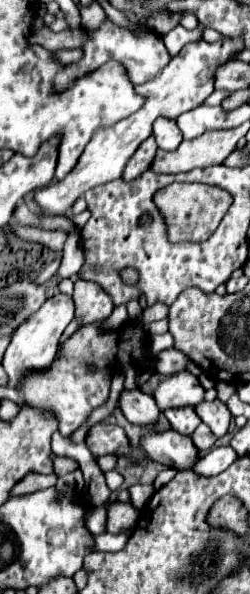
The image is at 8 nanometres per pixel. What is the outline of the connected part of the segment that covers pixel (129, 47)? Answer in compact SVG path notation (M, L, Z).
M106 21L98 31L90 33L90 39L84 43L84 57L76 63L70 63L56 79L56 89L66 89L66 85L70 85L70 81L74 77L80 77L82 73L88 73L90 69L98 69L100 65L104 65L106 61L120 61L122 65L126 65L126 71L130 73L130 81L134 81L134 85L138 83L146 83L152 77L156 77L164 67L166 61L170 61L170 53L166 49L166 45L162 43L162 37L158 37L156 33L148 31L142 27L140 35L134 35L128 29L122 29L118 25L114 25L112 21Z

